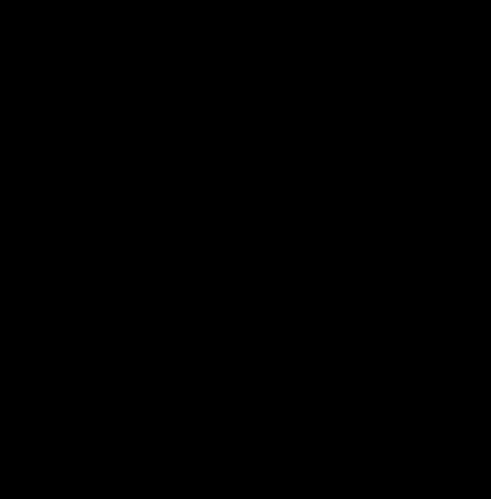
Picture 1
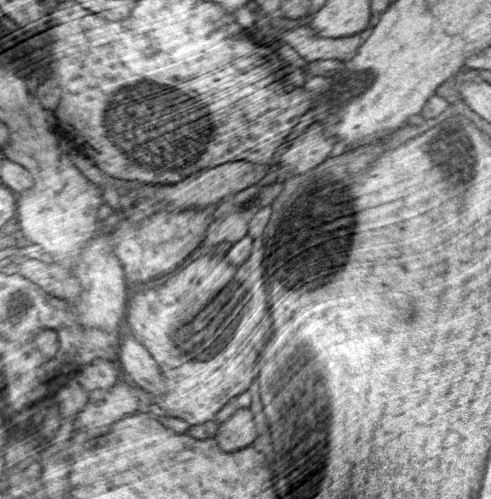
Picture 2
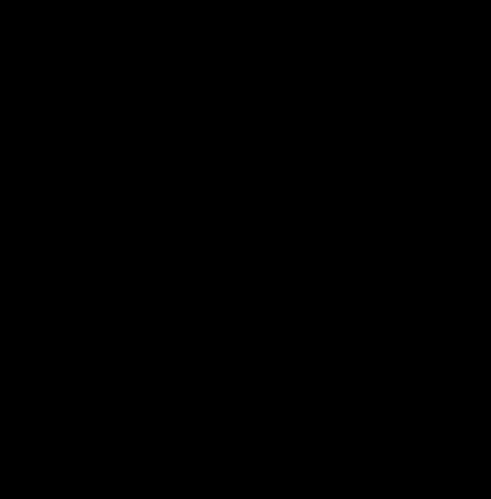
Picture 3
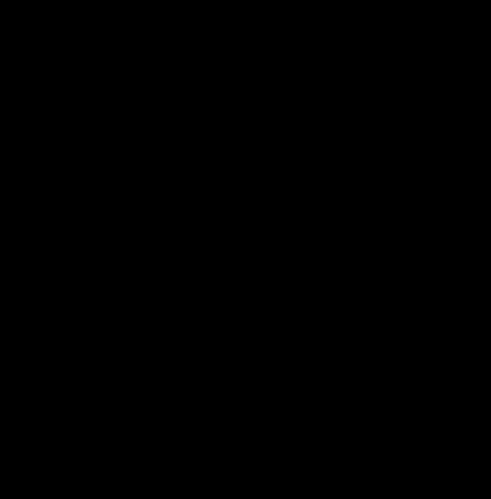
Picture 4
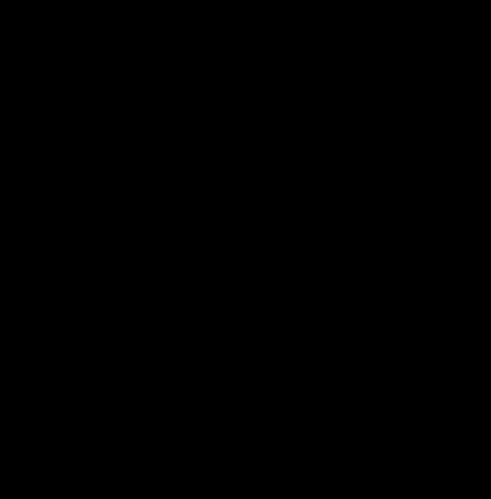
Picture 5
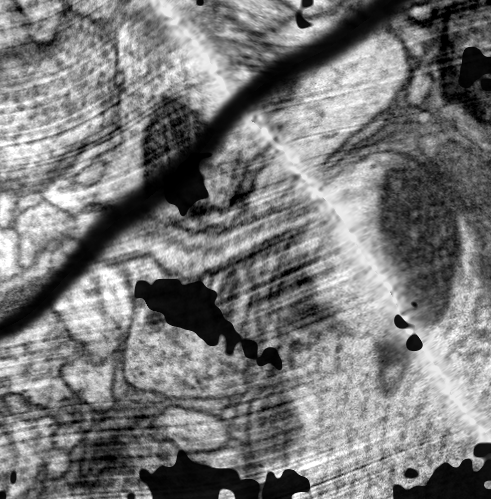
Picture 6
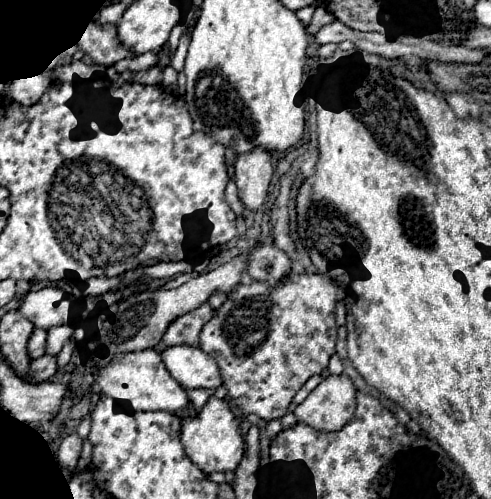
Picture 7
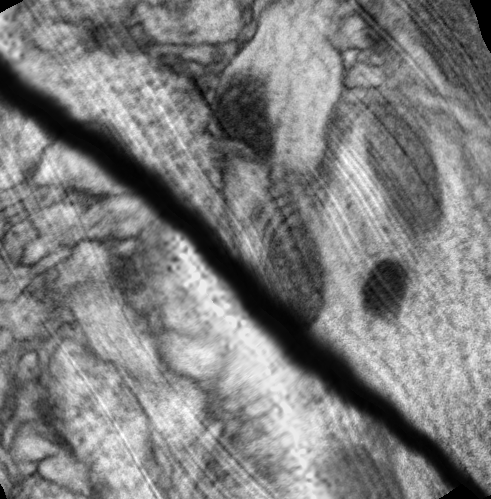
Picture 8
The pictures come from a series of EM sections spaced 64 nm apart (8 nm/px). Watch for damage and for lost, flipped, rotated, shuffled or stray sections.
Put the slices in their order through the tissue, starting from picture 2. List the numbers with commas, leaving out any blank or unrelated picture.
2, 8, 7, 6

